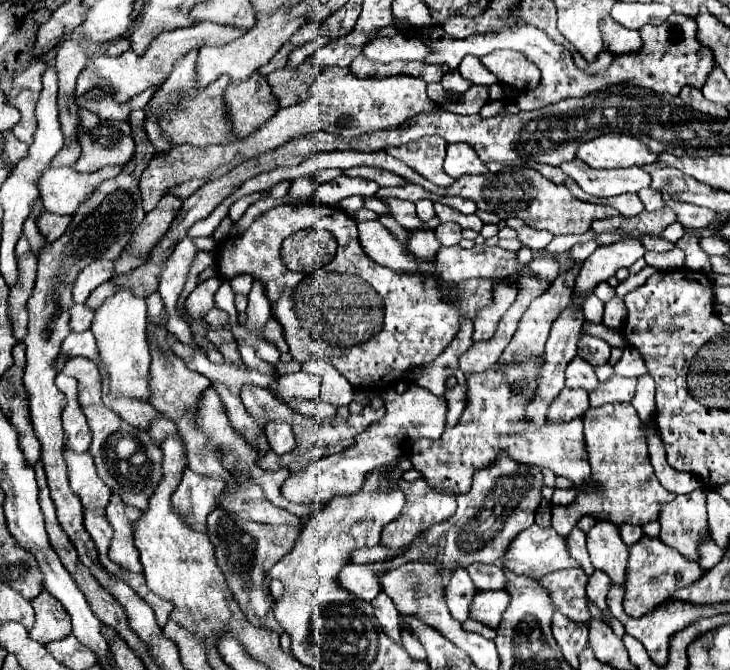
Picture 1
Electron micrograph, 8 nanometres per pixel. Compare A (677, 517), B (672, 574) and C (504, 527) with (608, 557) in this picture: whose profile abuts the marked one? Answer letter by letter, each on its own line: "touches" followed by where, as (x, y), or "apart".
A: apart
B: touches (626, 566)
C: apart

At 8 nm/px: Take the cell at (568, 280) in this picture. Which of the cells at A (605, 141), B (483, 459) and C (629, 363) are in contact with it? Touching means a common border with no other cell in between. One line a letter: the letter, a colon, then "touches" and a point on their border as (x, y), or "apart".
A: apart
B: touches (511, 363)
C: apart

